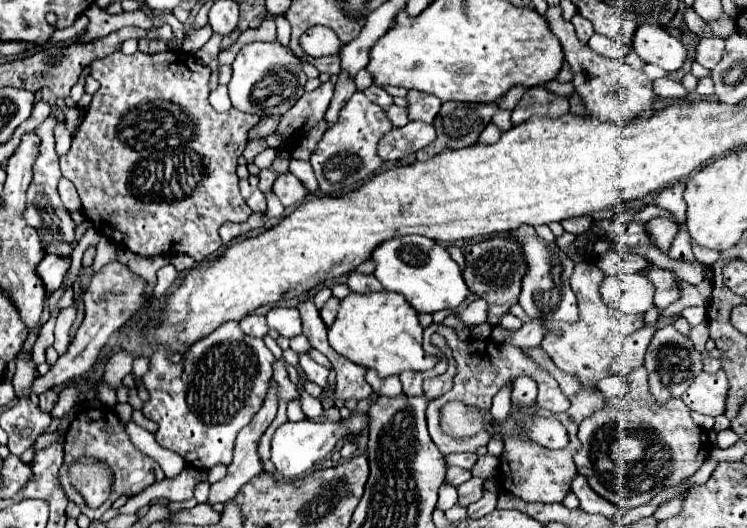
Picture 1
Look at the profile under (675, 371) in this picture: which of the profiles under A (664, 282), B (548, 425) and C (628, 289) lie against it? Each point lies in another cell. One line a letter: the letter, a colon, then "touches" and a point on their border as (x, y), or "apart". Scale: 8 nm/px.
A: apart
B: apart
C: apart

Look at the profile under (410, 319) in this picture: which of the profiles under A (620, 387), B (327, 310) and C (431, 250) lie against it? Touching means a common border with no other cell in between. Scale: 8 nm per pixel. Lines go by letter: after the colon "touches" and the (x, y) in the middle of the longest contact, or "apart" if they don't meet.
A: apart
B: touches (337, 313)
C: touches (402, 298)

